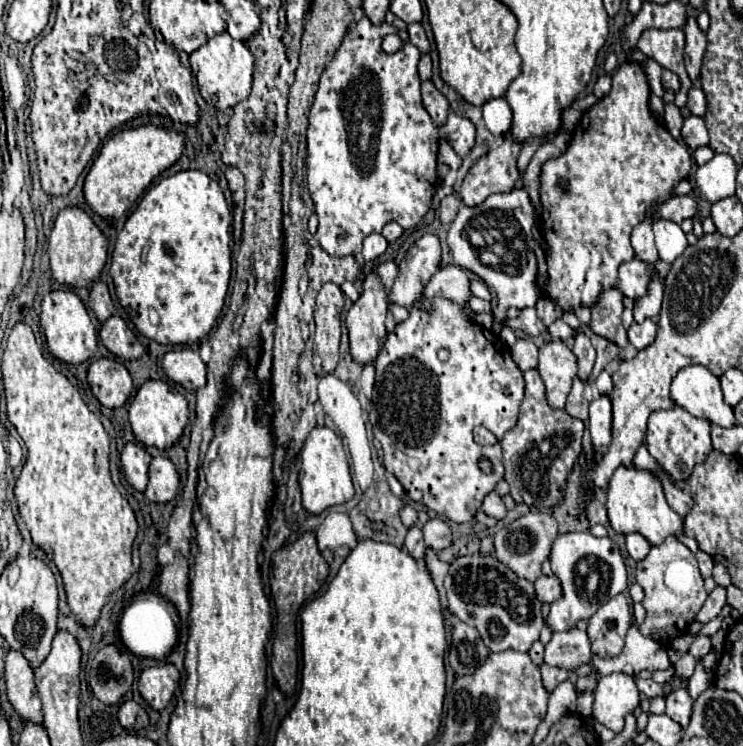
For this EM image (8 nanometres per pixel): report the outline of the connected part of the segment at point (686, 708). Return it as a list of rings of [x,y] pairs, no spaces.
[[[683,684],[677,692],[669,694],[665,700],[667,700],[667,716],[669,716],[671,720],[675,720],[677,724],[681,724],[683,728],[687,728],[693,700],[691,700],[691,696],[687,694],[685,684]]]

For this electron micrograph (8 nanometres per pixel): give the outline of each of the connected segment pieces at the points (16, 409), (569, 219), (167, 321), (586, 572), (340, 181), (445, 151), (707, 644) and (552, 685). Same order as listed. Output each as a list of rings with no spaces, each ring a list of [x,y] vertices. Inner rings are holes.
[[[17,322],[9,334],[9,340],[7,340],[7,348],[3,352],[3,362],[1,362],[1,370],[3,370],[3,384],[5,384],[5,396],[7,396],[7,414],[9,414],[9,422],[17,428],[19,436],[23,438],[25,446],[27,446],[27,462],[21,470],[21,476],[17,478],[17,484],[15,484],[15,498],[17,498],[17,504],[19,504],[19,514],[21,518],[25,520],[29,532],[31,532],[31,538],[33,542],[55,562],[55,566],[59,568],[61,576],[63,576],[63,584],[65,584],[65,592],[67,592],[67,602],[69,602],[69,608],[71,612],[77,616],[77,620],[81,624],[95,624],[97,618],[99,618],[99,612],[101,608],[107,604],[111,592],[115,592],[117,588],[121,588],[133,574],[133,564],[131,564],[131,548],[133,548],[133,540],[137,536],[137,520],[135,520],[135,514],[133,514],[133,508],[129,506],[127,498],[119,494],[119,490],[115,488],[113,480],[111,480],[111,474],[109,474],[109,434],[105,432],[101,420],[87,408],[87,404],[83,402],[81,394],[75,390],[75,386],[61,374],[57,372],[43,356],[41,356],[41,350],[35,342],[35,336],[33,336],[33,330],[23,324],[23,322]]]
[[[631,62],[621,64],[621,66],[617,68],[617,72],[613,74],[613,88],[611,88],[611,92],[609,92],[605,98],[601,98],[593,108],[589,108],[589,110],[583,114],[579,126],[575,128],[575,132],[573,132],[573,136],[571,136],[571,148],[567,148],[567,152],[565,152],[563,156],[559,156],[559,160],[549,160],[547,164],[543,164],[543,170],[541,170],[541,206],[543,206],[543,210],[541,210],[539,226],[541,226],[543,240],[545,240],[545,244],[547,244],[547,254],[545,254],[547,278],[543,278],[541,272],[537,272],[535,284],[537,284],[537,288],[541,290],[541,294],[547,296],[547,298],[551,298],[551,300],[555,300],[563,312],[573,312],[575,306],[595,306],[597,300],[599,300],[599,296],[601,296],[601,292],[611,290],[611,288],[617,286],[617,268],[619,268],[619,264],[625,262],[625,260],[633,260],[633,258],[635,258],[635,252],[633,252],[633,246],[631,246],[631,232],[645,220],[645,216],[647,216],[649,210],[657,208],[657,206],[663,204],[665,200],[669,200],[669,198],[673,196],[675,186],[677,186],[683,178],[687,178],[689,172],[691,172],[691,154],[689,154],[687,146],[679,144],[679,142],[667,132],[667,128],[665,128],[663,124],[659,126],[657,118],[653,116],[653,112],[651,112],[651,108],[649,108],[649,94],[651,94],[651,88],[649,88],[649,82],[647,82],[647,76],[645,76],[643,68],[641,68],[639,64],[631,64]],[[561,178],[569,180],[569,190],[567,190],[567,192],[561,192],[559,186],[557,186],[557,182],[559,182]]]
[[[183,170],[183,172],[177,172],[173,176],[167,176],[167,178],[159,180],[153,188],[149,188],[145,192],[145,196],[141,198],[137,208],[131,212],[131,216],[127,218],[123,230],[117,236],[113,258],[111,258],[111,268],[109,268],[109,274],[111,274],[113,284],[115,284],[117,298],[119,298],[121,306],[125,310],[137,314],[137,316],[131,316],[131,320],[133,320],[133,324],[137,326],[137,330],[143,336],[147,336],[147,338],[151,338],[151,340],[155,340],[159,344],[193,344],[199,338],[209,334],[209,330],[217,322],[217,316],[223,310],[225,296],[227,296],[227,286],[229,286],[229,278],[231,278],[231,246],[229,246],[231,244],[231,222],[233,222],[233,216],[229,212],[223,190],[219,188],[219,184],[215,180],[211,180],[207,174],[203,174],[199,170]]]
[[[571,532],[555,540],[549,556],[553,574],[563,584],[563,596],[551,604],[547,624],[553,632],[567,632],[577,628],[579,620],[589,620],[599,606],[613,596],[625,592],[627,572],[619,546],[611,538],[595,538],[589,532]]]
[[[363,16],[345,34],[339,50],[321,74],[307,128],[307,188],[319,216],[317,240],[329,256],[357,254],[365,236],[381,232],[387,222],[395,220],[401,228],[413,228],[429,210],[439,184],[435,172],[439,132],[421,104],[417,62],[419,50],[407,40],[405,30],[397,30],[387,22],[373,24]],[[393,32],[405,44],[399,52],[385,54],[381,42]]]
[[[441,142],[441,148],[439,148],[439,162],[447,164],[451,170],[459,170],[459,166],[461,166],[461,158],[453,152],[453,148],[451,148],[447,142]]]
[[[699,636],[699,638],[695,638],[695,642],[689,646],[689,652],[699,660],[699,658],[703,658],[711,648],[713,648],[713,646],[711,646],[711,636]]]
[[[541,664],[541,676],[543,676],[543,686],[553,692],[561,682],[565,682],[569,678],[569,672],[563,668],[555,668],[549,664]]]

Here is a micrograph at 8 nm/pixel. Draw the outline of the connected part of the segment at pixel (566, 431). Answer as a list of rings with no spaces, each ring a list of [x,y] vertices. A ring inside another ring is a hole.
[[[525,370],[525,396],[519,408],[517,426],[507,430],[503,446],[503,464],[505,464],[505,482],[511,488],[511,496],[517,504],[527,506],[553,506],[561,500],[561,490],[571,474],[575,460],[581,454],[583,422],[569,416],[565,410],[555,410],[545,400],[543,380],[537,370]]]

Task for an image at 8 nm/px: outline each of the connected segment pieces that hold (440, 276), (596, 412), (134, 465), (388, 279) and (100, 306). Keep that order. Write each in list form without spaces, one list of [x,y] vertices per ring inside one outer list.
[[[441,266],[437,274],[431,276],[427,282],[425,296],[443,296],[455,300],[457,304],[465,304],[471,296],[469,292],[469,276],[463,272],[461,266]]]
[[[599,394],[589,408],[589,432],[593,448],[607,448],[611,442],[611,400],[607,394]]]
[[[135,442],[125,444],[121,452],[121,468],[123,468],[127,482],[135,490],[141,490],[141,492],[145,490],[149,462],[151,462],[151,454],[141,444],[135,444]]]
[[[387,260],[387,262],[383,262],[383,264],[377,266],[377,274],[379,274],[379,278],[383,280],[385,290],[389,292],[391,284],[393,284],[393,280],[395,280],[395,276],[397,276],[397,264],[395,264],[393,260]]]
[[[101,280],[93,282],[93,286],[91,286],[91,296],[89,296],[89,306],[93,308],[95,316],[97,316],[101,322],[107,320],[107,318],[113,314],[115,306],[113,306],[113,300],[111,300],[111,296],[109,296],[109,288],[107,288],[105,282],[101,282]]]

